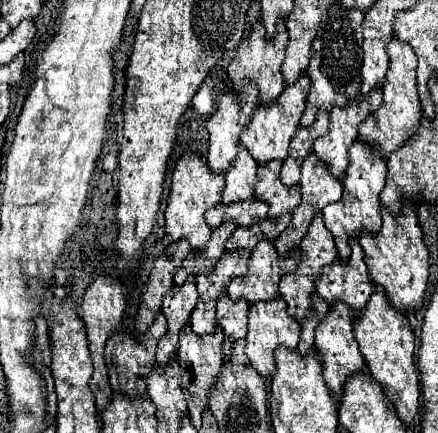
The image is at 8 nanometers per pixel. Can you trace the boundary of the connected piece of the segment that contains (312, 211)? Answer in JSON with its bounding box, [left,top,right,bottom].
[274,151,342,257]

